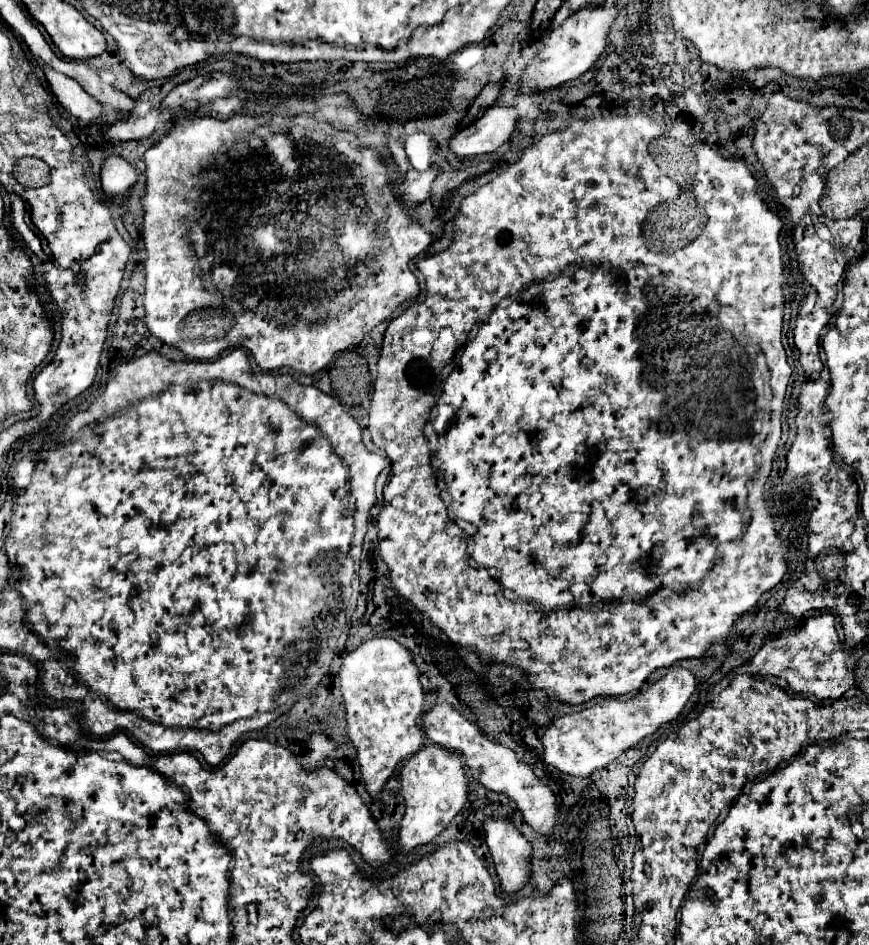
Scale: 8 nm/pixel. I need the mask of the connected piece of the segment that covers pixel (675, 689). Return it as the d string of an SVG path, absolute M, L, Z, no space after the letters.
M672 666L664 678L654 682L648 690L638 692L636 698L604 698L604 702L598 702L574 714L566 714L554 720L542 736L542 760L564 774L588 776L590 772L610 764L620 756L620 752L638 744L644 736L654 734L660 724L674 720L692 696L694 686L696 680L686 668Z

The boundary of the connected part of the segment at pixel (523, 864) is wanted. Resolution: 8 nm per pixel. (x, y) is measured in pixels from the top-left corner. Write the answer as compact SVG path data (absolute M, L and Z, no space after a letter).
M486 818L484 834L502 890L520 890L530 876L532 846L510 820L502 818Z

